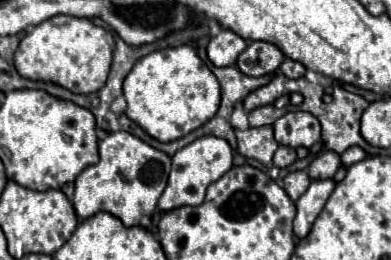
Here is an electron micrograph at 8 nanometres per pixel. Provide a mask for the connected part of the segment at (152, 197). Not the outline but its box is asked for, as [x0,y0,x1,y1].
[73,131,171,227]

